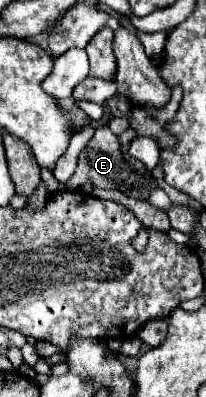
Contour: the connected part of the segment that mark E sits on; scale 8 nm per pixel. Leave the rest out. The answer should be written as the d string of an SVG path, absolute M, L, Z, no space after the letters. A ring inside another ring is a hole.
M101 125L95 129L93 139L89 141L89 145L79 155L77 169L75 169L73 177L67 181L67 187L79 189L87 183L93 187L101 187L101 189L121 191L123 195L133 197L133 199L149 199L151 191L157 189L157 181L155 181L153 173L139 159L135 159L135 157L127 159L127 155L121 153L121 141L115 133L109 131L107 125Z

